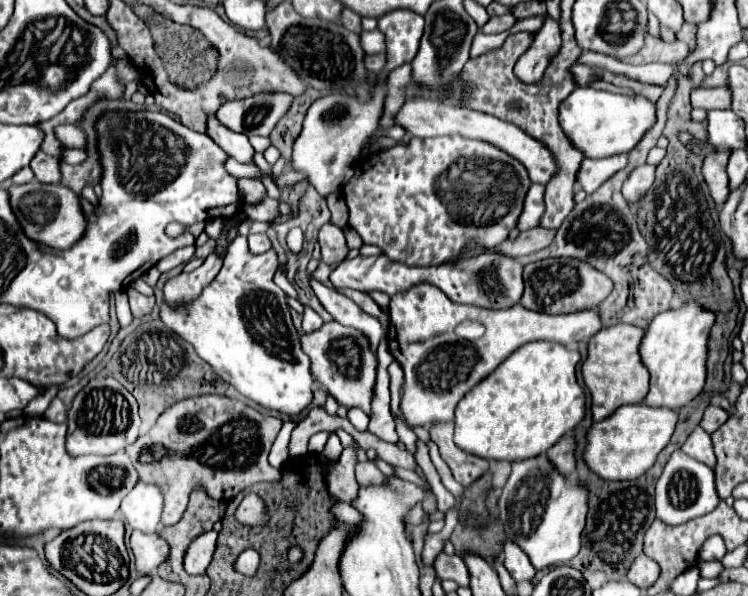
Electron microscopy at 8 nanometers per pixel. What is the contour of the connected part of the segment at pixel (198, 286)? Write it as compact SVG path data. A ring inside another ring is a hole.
M214 252L210 254L200 268L194 272L182 272L166 282L166 302L170 306L180 306L192 298L198 298L202 288L210 284L222 268L222 258Z

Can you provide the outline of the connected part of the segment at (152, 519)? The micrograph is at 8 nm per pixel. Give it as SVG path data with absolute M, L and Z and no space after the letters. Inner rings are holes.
M138 482L122 500L120 510L134 530L142 530L146 534L156 532L162 516L162 492L154 484Z

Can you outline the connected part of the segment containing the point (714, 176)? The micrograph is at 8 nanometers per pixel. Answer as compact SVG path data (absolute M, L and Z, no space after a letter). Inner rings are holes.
M712 150L706 158L704 158L704 180L710 188L710 194L714 198L714 202L718 204L718 208L722 208L722 204L726 202L730 188L728 188L728 174L726 174L726 164L730 158L732 150Z

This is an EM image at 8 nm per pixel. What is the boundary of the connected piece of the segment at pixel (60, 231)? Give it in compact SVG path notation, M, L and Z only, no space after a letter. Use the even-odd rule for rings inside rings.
M32 180L24 186L10 186L10 204L16 214L16 218L22 222L26 234L40 244L48 244L58 250L72 248L86 230L86 216L80 206L80 196L62 186L62 184L42 184L38 180Z

